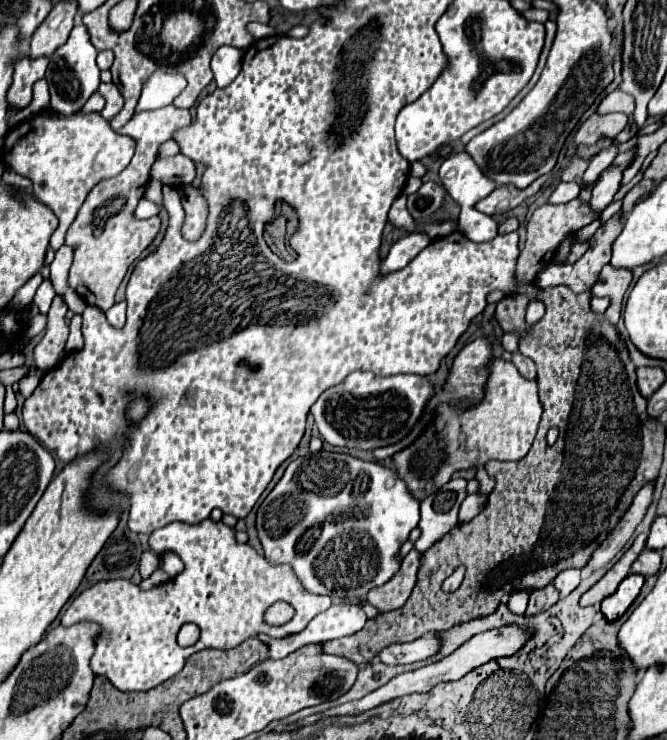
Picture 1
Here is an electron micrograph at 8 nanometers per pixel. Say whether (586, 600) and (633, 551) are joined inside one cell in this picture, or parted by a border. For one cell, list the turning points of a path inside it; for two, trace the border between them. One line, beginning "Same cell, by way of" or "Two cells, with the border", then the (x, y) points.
Same cell, by way of (613, 577)

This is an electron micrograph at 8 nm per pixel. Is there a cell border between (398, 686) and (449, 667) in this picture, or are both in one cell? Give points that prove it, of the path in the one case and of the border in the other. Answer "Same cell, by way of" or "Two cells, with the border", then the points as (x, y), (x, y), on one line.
Same cell, by way of (423, 676)

